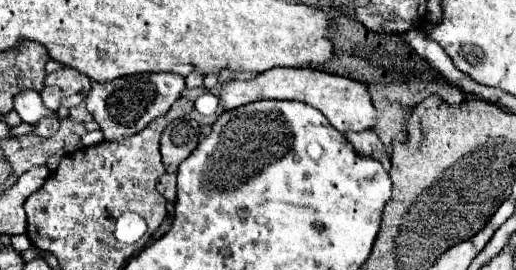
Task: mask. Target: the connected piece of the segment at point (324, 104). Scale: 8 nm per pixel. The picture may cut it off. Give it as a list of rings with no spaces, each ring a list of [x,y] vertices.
[[[270,68],[248,82],[234,80],[224,84],[224,88],[220,90],[220,98],[224,110],[232,110],[256,100],[302,100],[320,110],[330,120],[330,124],[340,132],[360,132],[374,128],[376,124],[376,110],[372,106],[372,98],[368,96],[366,86],[352,78],[326,74],[322,70]]]

